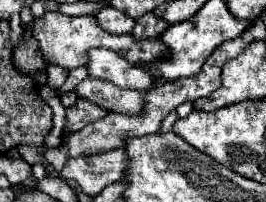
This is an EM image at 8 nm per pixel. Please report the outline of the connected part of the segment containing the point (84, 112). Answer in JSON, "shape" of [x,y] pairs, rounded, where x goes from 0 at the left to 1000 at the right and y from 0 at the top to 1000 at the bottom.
{"shape":[[[297,480],[289,510],[274,530],[252,540],[252,579],[244,579],[244,629],[237,629],[237,658],[289,658],[305,649],[320,619],[365,599],[365,589],[387,589],[387,569],[402,569],[410,550],[342,510],[335,490],[312,490]]]}

